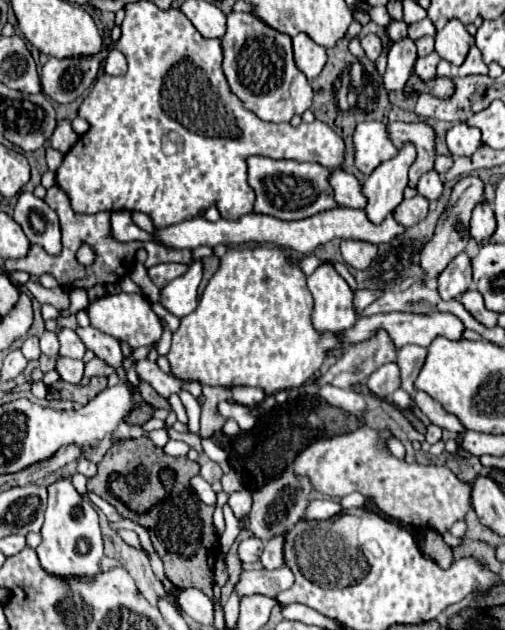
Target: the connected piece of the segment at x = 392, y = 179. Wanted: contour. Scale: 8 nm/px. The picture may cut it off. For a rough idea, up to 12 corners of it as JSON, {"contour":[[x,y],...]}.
{"contour":[[414,146],[362,184],[364,212],[380,224],[404,200]]}

